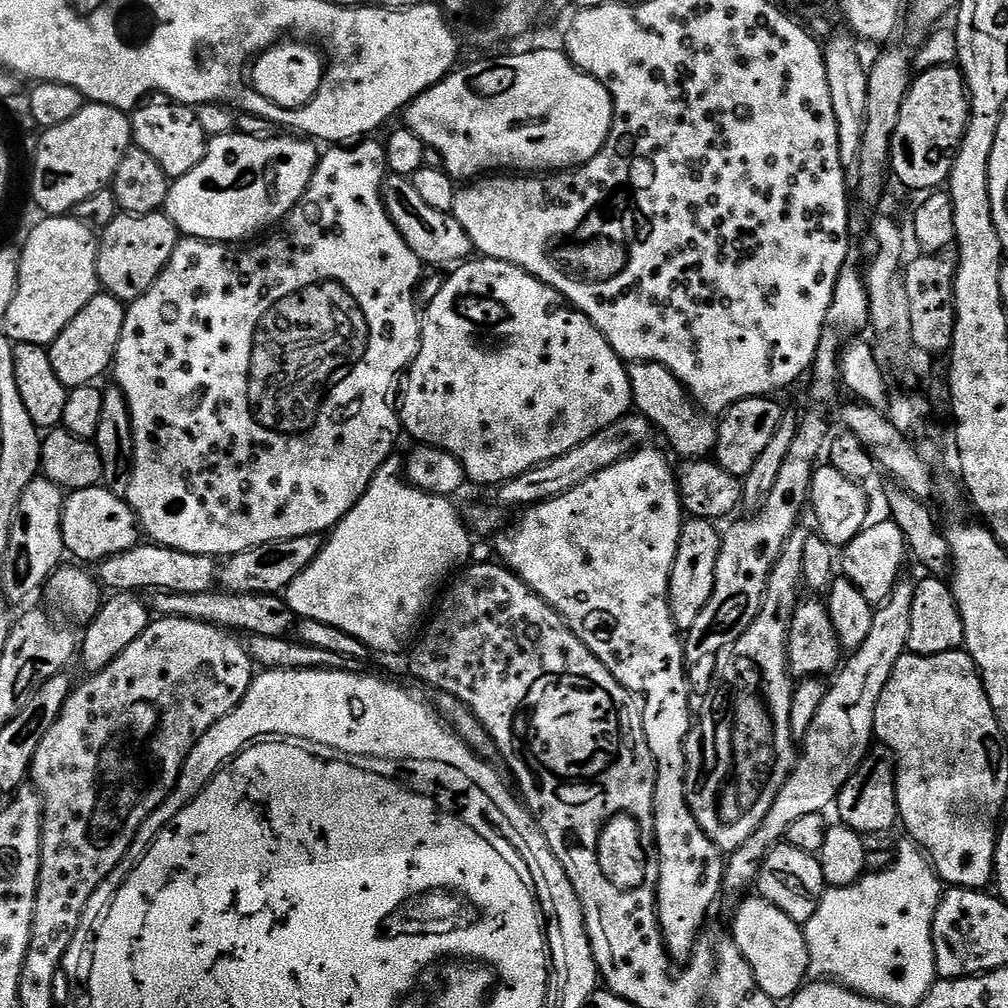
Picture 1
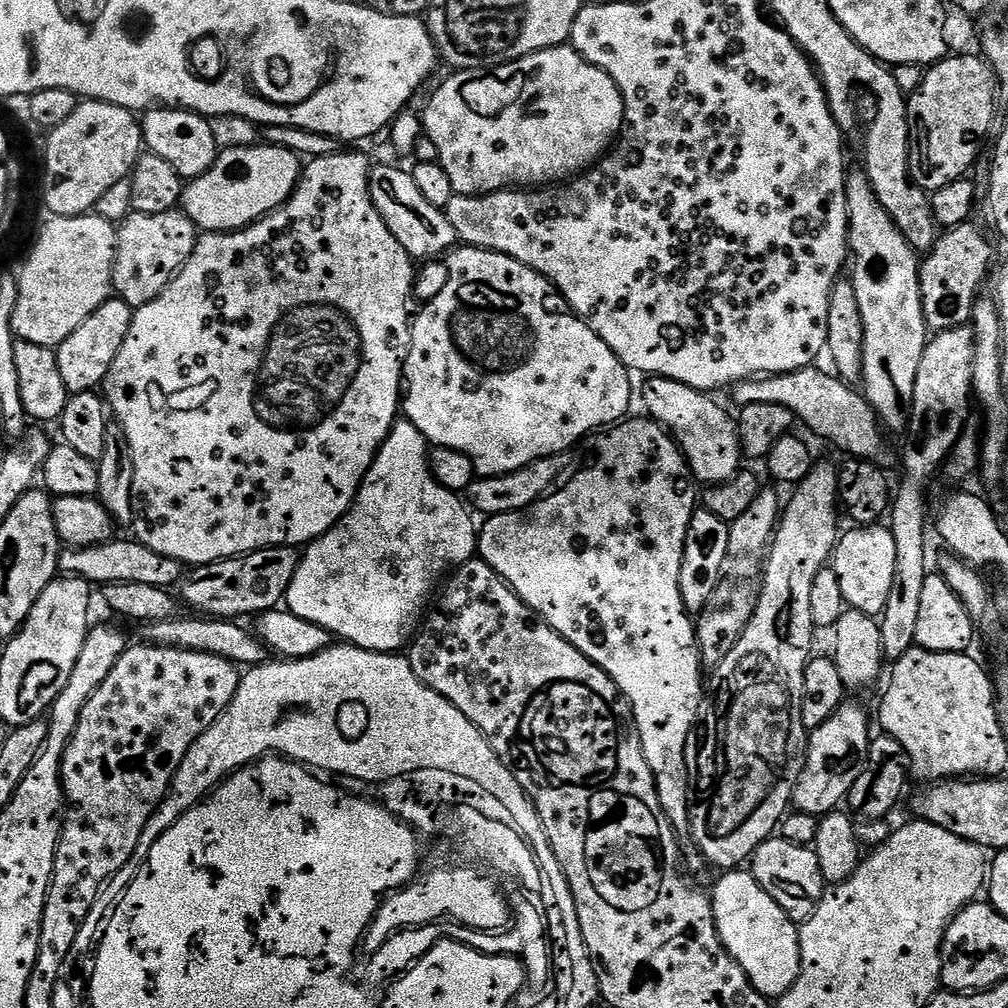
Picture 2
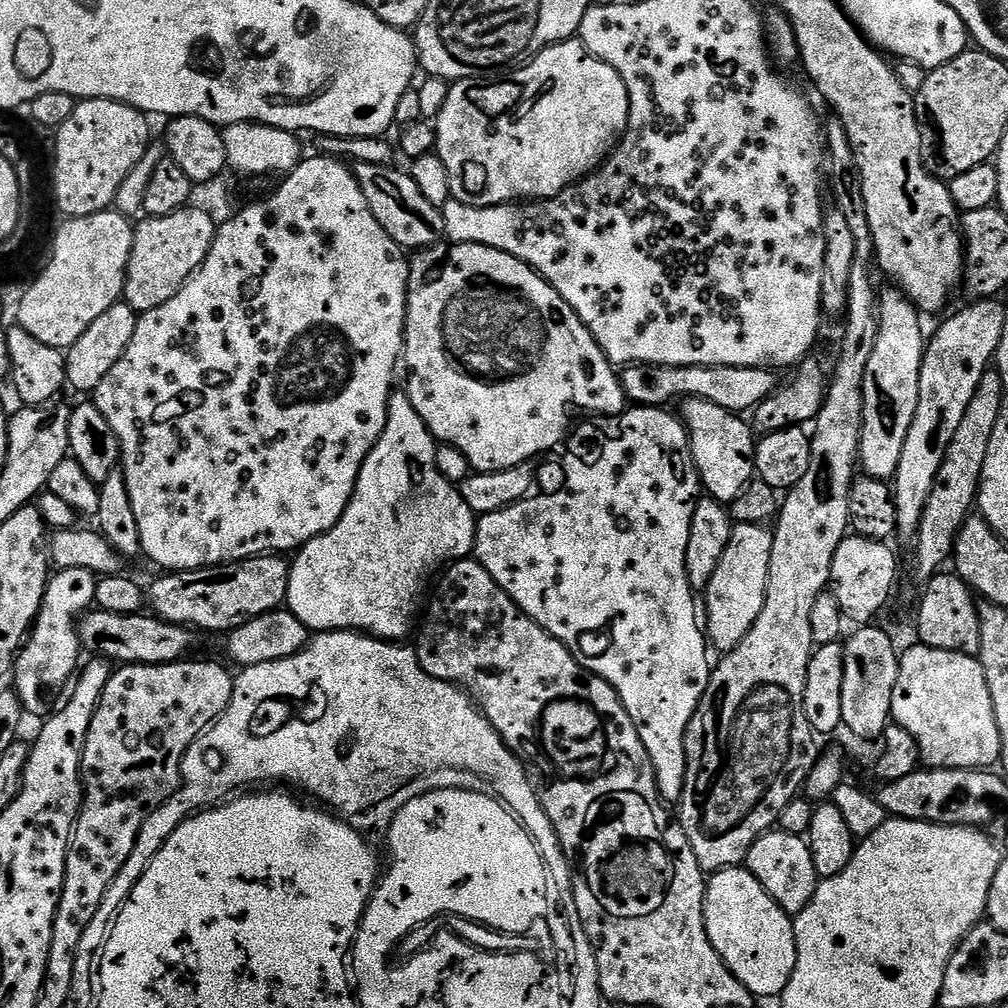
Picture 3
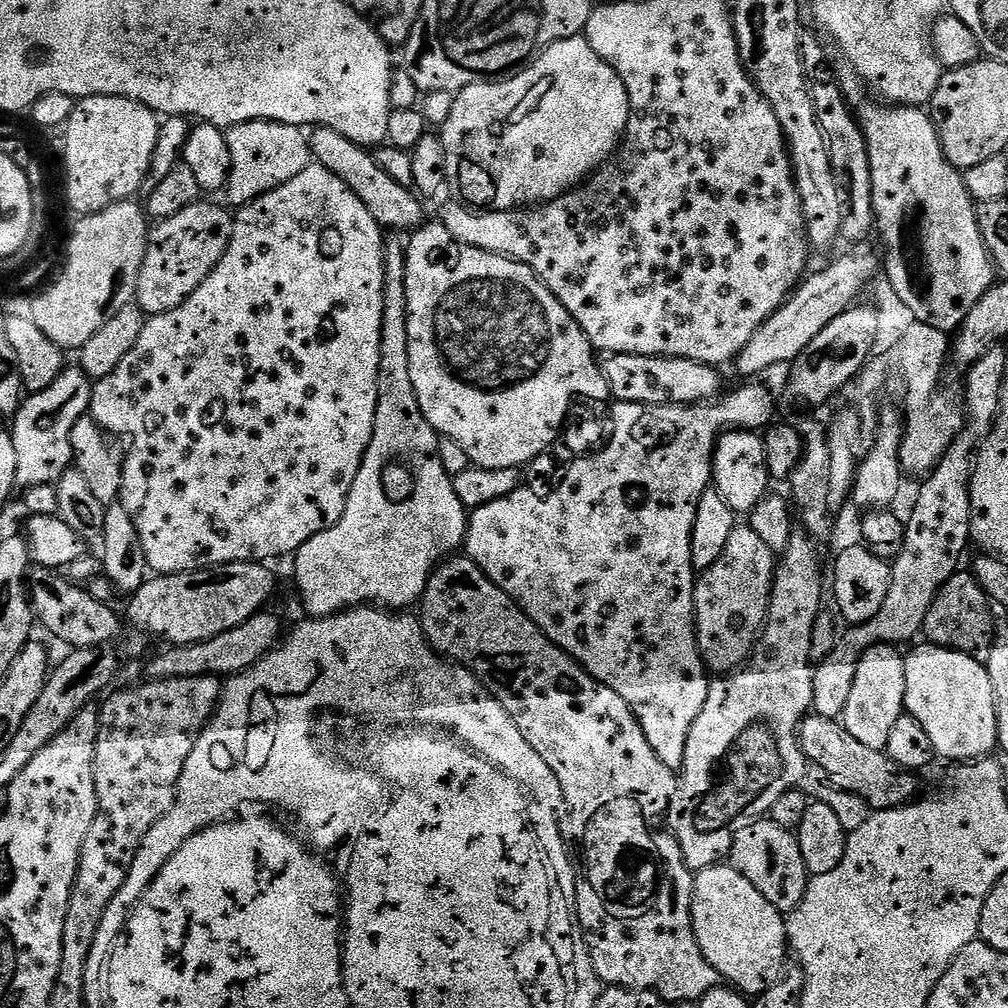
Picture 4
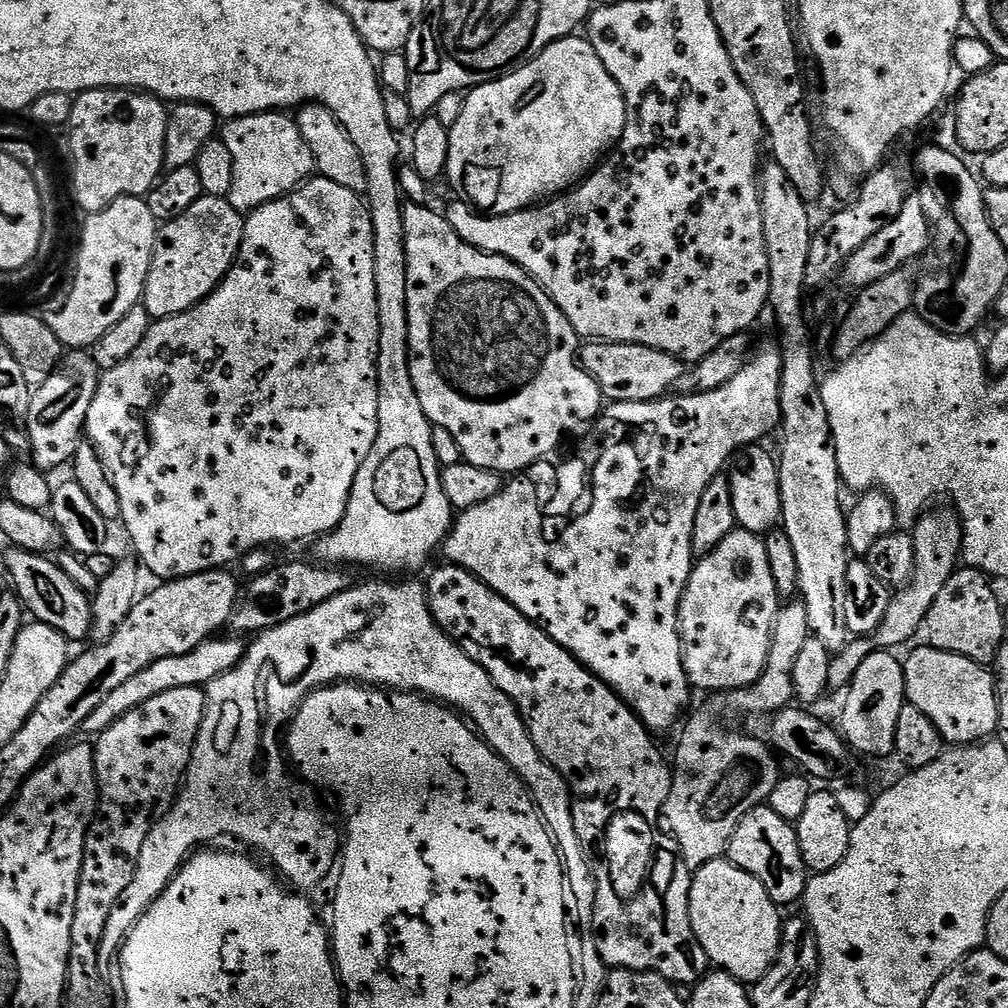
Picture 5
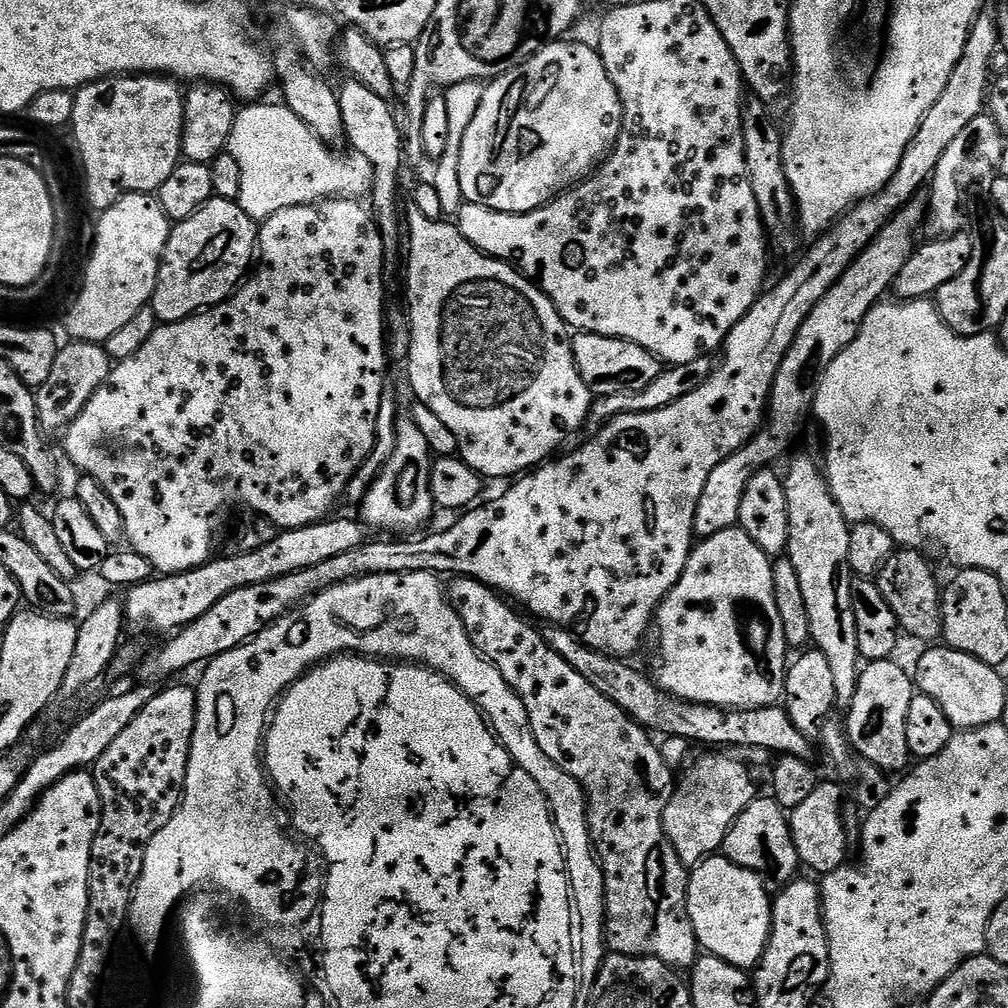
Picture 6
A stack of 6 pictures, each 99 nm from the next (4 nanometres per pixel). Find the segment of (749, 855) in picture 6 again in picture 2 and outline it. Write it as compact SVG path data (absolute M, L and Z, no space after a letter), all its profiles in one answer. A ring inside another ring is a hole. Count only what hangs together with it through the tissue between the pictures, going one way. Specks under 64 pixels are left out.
M770 838L758 846L750 861L753 878L782 906L782 910L791 920L803 922L814 914L818 902L826 891L822 878L822 866L818 866L818 858L811 847L795 844L783 838Z

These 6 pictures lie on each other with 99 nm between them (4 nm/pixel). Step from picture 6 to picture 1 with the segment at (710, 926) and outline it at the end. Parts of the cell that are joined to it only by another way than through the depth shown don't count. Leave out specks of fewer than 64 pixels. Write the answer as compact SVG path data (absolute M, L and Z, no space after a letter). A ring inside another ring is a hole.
M752 895L739 901L740 909L732 920L731 939L746 962L750 962L750 970L754 970L760 989L772 1000L787 1002L804 987L808 976L808 947L804 941L804 929L782 914L782 910L778 910L778 906L769 900Z

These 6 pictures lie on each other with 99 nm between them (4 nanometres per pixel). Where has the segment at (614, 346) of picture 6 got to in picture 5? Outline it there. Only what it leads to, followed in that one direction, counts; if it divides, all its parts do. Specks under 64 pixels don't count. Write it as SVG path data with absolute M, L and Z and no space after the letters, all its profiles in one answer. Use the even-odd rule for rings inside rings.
M588 342L581 347L578 359L580 366L592 375L594 382L598 382L601 397L618 404L667 397L686 370L685 361L679 360L677 356L641 344Z

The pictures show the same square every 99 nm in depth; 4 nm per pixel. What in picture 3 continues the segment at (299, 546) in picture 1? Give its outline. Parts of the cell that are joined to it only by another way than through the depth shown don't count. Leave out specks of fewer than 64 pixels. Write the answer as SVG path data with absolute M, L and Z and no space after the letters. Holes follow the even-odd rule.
M265 554L253 556L250 560L238 560L234 564L225 564L219 568L199 568L193 572L164 574L161 575L164 576L161 580L153 582L152 589L147 589L146 596L150 601L150 608L152 604L151 611L161 620L182 624L193 630L205 628L208 632L227 634L233 628L242 626L249 616L273 612L287 601L289 567L289 561L283 555Z

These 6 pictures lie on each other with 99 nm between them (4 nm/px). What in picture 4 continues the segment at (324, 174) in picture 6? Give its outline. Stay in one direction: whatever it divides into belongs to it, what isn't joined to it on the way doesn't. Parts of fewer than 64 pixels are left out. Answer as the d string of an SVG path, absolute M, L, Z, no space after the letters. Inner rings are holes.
M255 120L229 125L225 136L230 148L232 168L224 196L229 200L227 203L234 208L244 207L261 194L272 192L290 178L296 177L312 160L307 135L297 125Z

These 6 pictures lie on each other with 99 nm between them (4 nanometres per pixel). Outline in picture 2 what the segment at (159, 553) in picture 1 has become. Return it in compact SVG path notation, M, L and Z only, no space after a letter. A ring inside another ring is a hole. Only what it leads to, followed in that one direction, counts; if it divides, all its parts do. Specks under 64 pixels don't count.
M113 538L89 548L65 547L60 553L59 571L66 576L77 576L93 586L103 586L114 582L143 582L145 586L175 589L185 575L185 565L174 558L166 558L135 538L119 540Z

